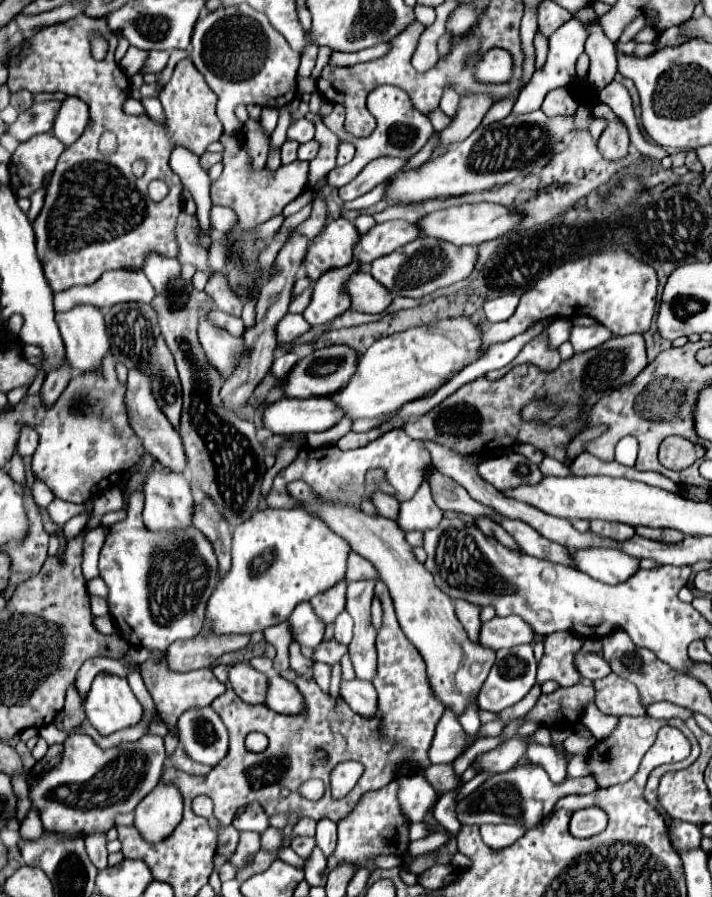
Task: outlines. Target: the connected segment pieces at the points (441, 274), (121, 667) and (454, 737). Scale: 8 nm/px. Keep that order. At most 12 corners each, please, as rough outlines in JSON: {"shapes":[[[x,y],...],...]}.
{"shapes":[[[419,236],[371,262],[397,296],[467,278],[477,252]],[[105,656],[85,660],[75,686],[84,702],[99,672],[127,676],[127,664]],[[445,710],[429,750],[433,764],[453,762],[467,746],[453,710]]]}

